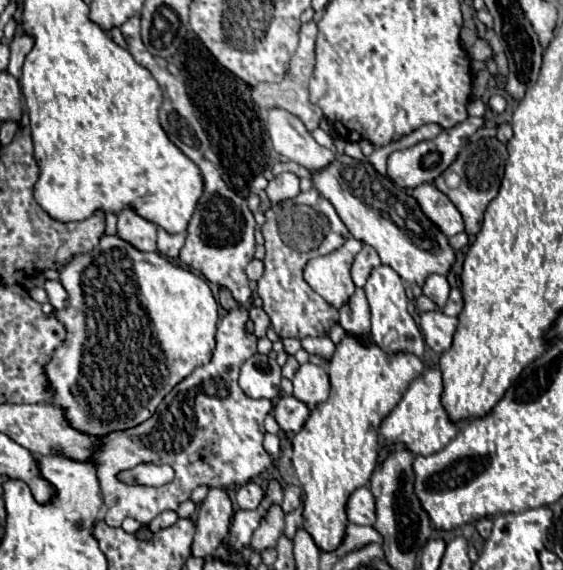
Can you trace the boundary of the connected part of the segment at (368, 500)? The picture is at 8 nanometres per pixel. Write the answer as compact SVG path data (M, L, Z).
M367 487L357 489L347 503L347 517L357 525L373 525L375 521L375 497Z

